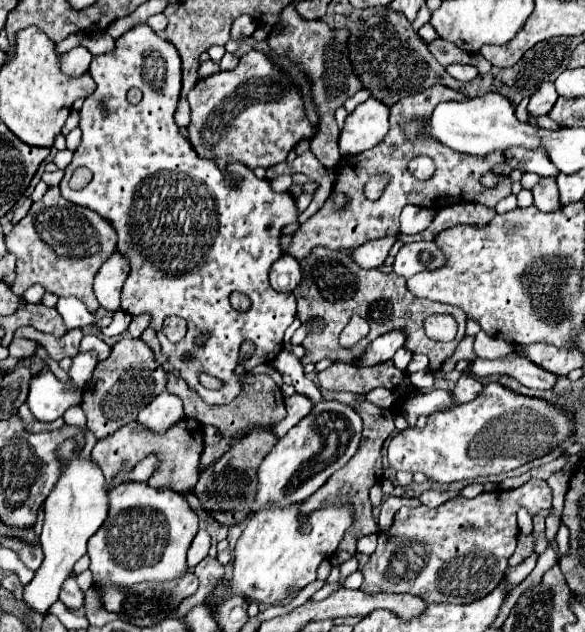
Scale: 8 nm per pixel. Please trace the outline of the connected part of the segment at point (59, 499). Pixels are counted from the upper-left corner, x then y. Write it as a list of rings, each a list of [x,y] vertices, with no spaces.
[[[71,441],[61,445],[59,459],[65,463],[65,471],[45,499],[45,523],[39,537],[45,559],[35,571],[31,583],[23,587],[23,601],[29,613],[47,613],[47,609],[59,599],[65,579],[73,575],[73,565],[87,553],[87,541],[103,525],[109,507],[105,477],[97,463],[91,459],[81,459],[79,453],[75,453],[75,445]]]

